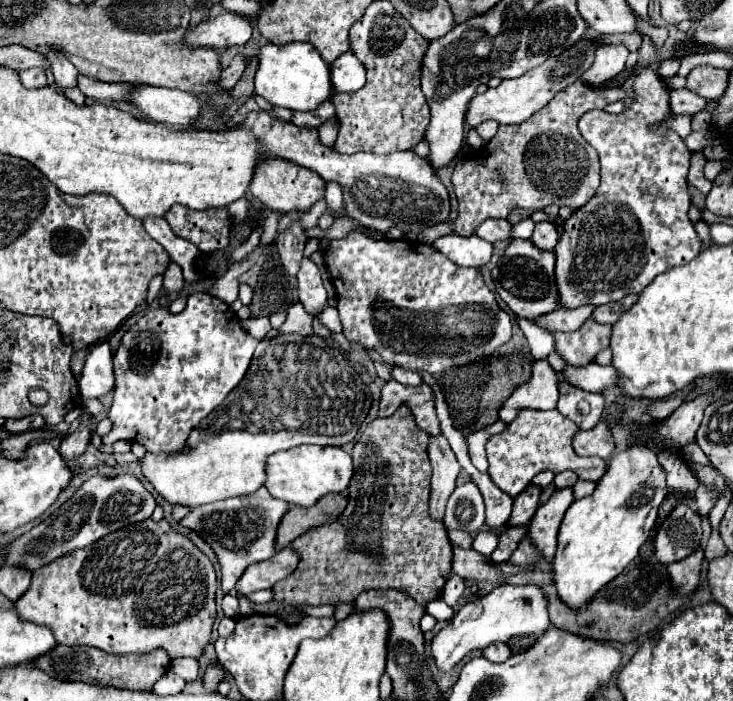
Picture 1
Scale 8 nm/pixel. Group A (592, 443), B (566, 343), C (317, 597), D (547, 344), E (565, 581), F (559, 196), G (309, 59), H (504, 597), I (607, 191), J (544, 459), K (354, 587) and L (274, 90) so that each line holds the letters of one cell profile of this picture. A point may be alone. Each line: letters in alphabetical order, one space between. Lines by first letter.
A
B
C K
D
E
F
G L
H
I
J

